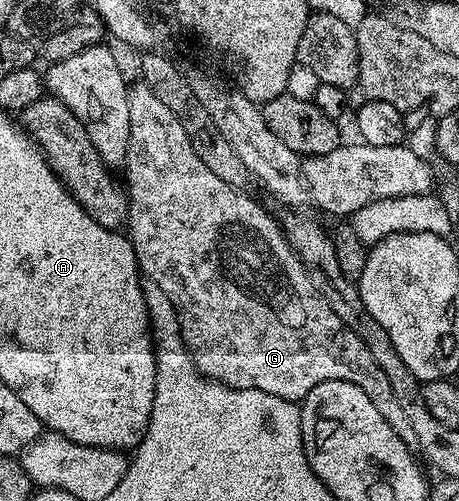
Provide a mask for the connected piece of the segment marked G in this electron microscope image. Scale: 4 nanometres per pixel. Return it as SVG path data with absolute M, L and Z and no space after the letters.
M141 82L135 84L136 86L133 85L128 94L128 154L124 165L124 173L126 172L124 187L126 198L130 202L128 239L138 259L141 275L145 279L156 282L156 286L160 286L160 290L164 290L164 294L168 294L168 298L176 310L176 318L180 322L184 346L199 372L206 379L216 380L230 388L264 390L268 394L276 394L280 398L295 402L301 402L308 394L308 390L312 390L312 386L320 386L320 382L347 380L360 386L360 390L364 390L364 394L368 394L368 398L372 398L372 406L376 406L376 410L380 410L384 422L388 422L388 426L392 426L392 430L396 430L396 434L400 434L400 438L405 444L416 445L416 433L412 431L412 426L409 424L404 410L400 410L400 406L396 403L396 397L392 394L392 386L388 382L388 377L384 375L384 370L380 370L380 366L376 366L376 358L372 358L372 354L368 354L368 346L364 346L364 342L360 342L360 338L356 338L356 334L352 334L352 330L343 326L340 318L336 318L332 306L328 306L328 302L324 302L324 298L316 290L316 286L312 286L302 261L290 248L279 221L275 217L273 220L252 197L245 196L247 194L245 191L228 186L228 182L216 178L216 174L212 174L212 170L208 170L208 166L204 166L204 162L200 162L189 134L176 118L176 114L172 114L172 110L168 110L168 106L164 106L164 102L160 102L160 98L156 98L156 94L152 94L152 90L146 84Z

